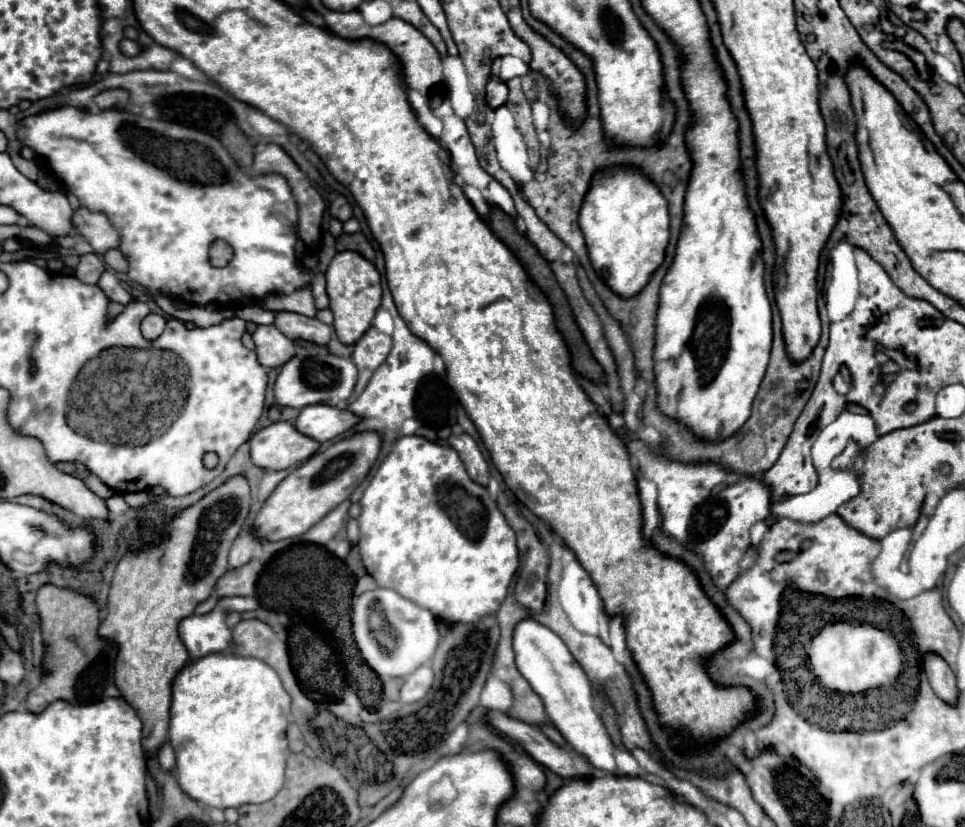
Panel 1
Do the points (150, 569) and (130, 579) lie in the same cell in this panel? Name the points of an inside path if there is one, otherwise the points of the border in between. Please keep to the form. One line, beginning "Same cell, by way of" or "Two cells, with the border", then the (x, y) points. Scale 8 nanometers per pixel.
Same cell, by way of (140, 578)

